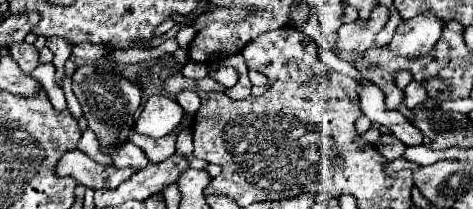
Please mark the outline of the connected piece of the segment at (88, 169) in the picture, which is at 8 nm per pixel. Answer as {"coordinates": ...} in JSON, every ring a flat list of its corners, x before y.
{"coordinates":[[67,150,59,160,55,172,59,176,73,176,79,184,87,188,117,188,121,182,129,180,137,170,135,168,115,168,103,166,91,160,81,150]]}

